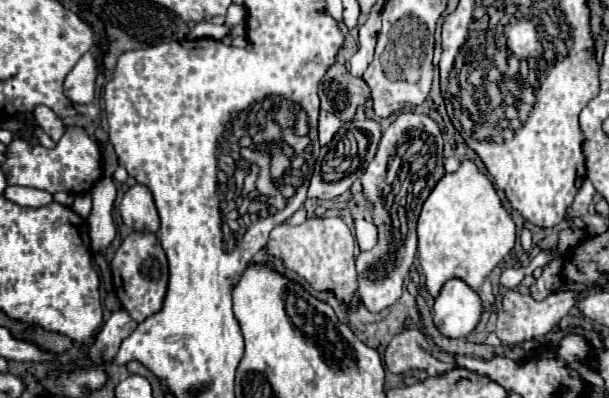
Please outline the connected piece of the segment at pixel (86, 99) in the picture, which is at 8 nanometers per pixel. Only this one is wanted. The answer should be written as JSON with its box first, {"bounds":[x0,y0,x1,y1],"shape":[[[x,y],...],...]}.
{"bounds":[64,53,98,105],"shape":[[[86,53],[64,81],[64,95],[74,105],[88,105],[94,99],[94,81],[98,75],[98,53]]]}

